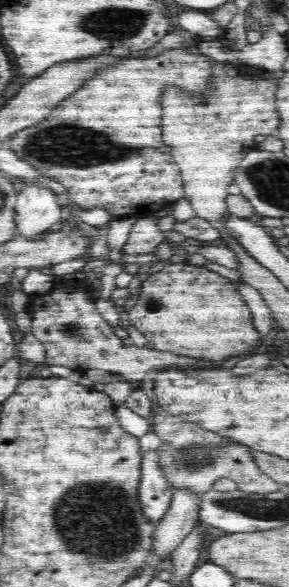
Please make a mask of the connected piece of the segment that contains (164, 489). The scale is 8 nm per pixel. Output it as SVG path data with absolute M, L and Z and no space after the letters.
M150 450L142 456L142 478L139 497L142 513L150 523L158 523L168 512L175 489L170 487L164 471L160 469L159 450Z

